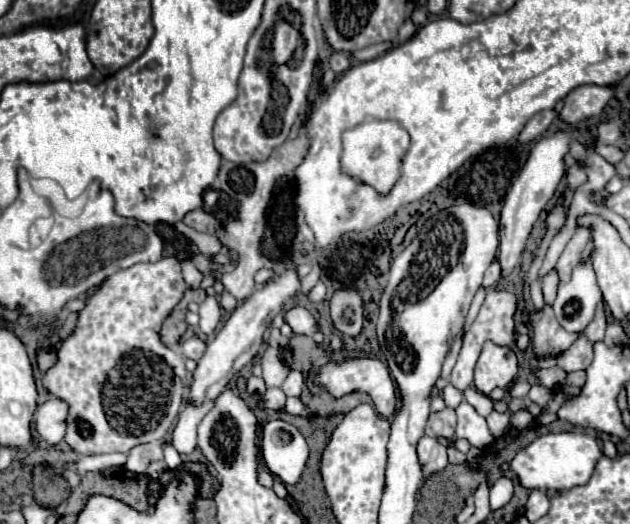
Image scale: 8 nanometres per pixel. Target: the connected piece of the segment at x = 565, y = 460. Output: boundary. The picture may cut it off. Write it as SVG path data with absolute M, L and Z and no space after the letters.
M548 433L548 435L538 437L526 449L522 449L514 457L512 469L518 473L520 483L528 489L560 491L560 489L572 489L578 485L586 485L600 457L602 457L602 449L598 441L586 433Z

